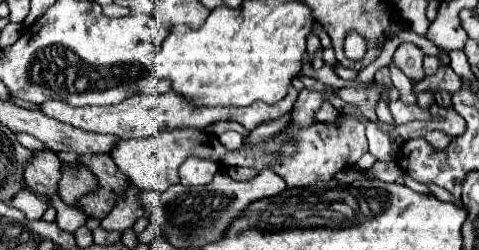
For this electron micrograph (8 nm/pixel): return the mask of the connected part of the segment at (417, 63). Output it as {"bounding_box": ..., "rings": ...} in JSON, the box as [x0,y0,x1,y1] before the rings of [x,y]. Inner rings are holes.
{"bounding_box":[393,43,425,81],"rings":[[[401,43],[393,55],[397,67],[409,77],[409,79],[415,79],[415,81],[421,81],[425,75],[423,75],[423,51],[413,45],[413,43]]]}

